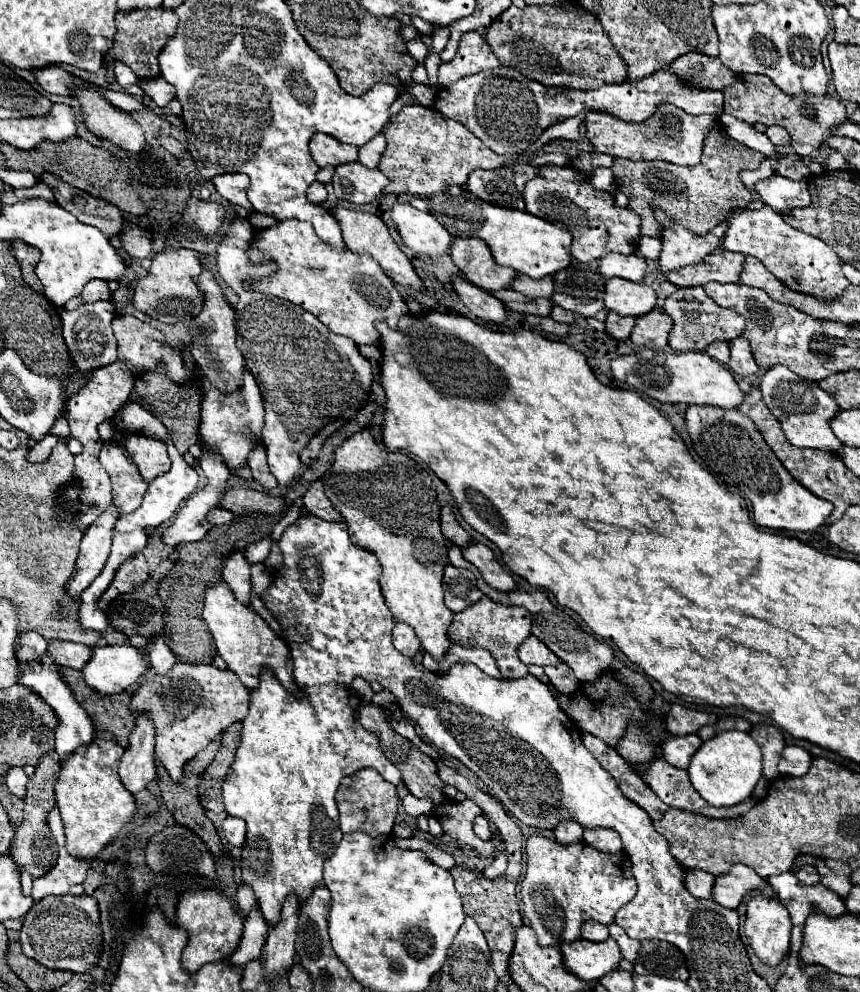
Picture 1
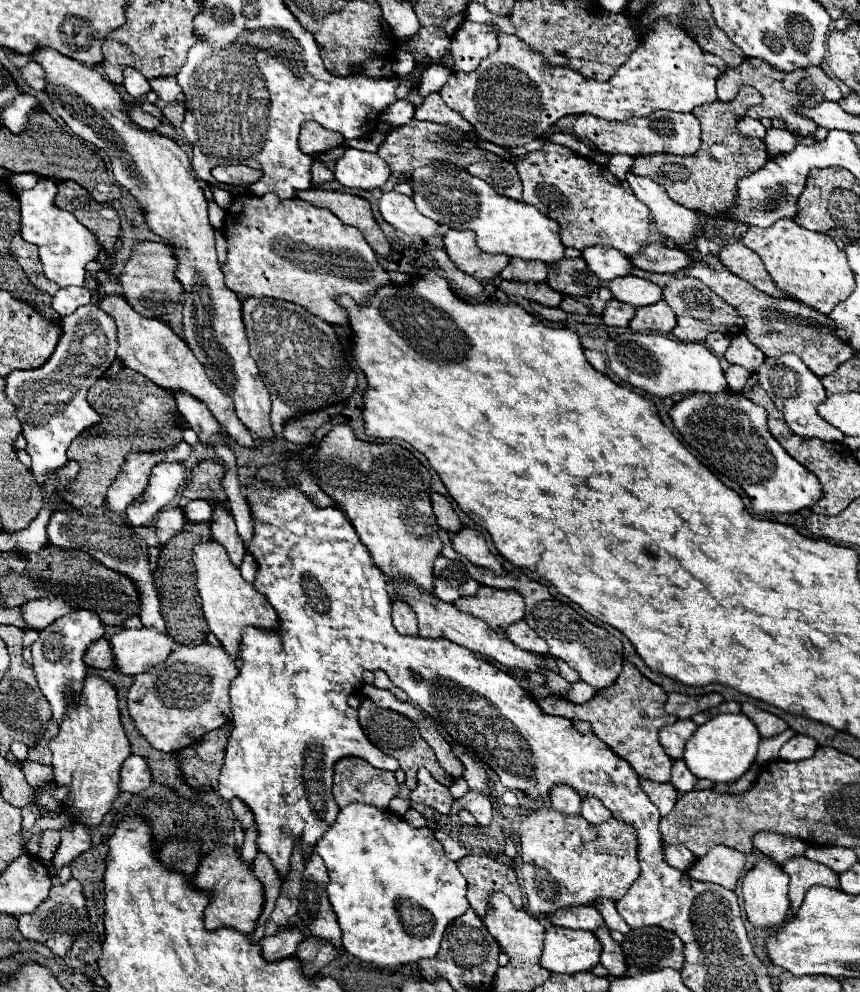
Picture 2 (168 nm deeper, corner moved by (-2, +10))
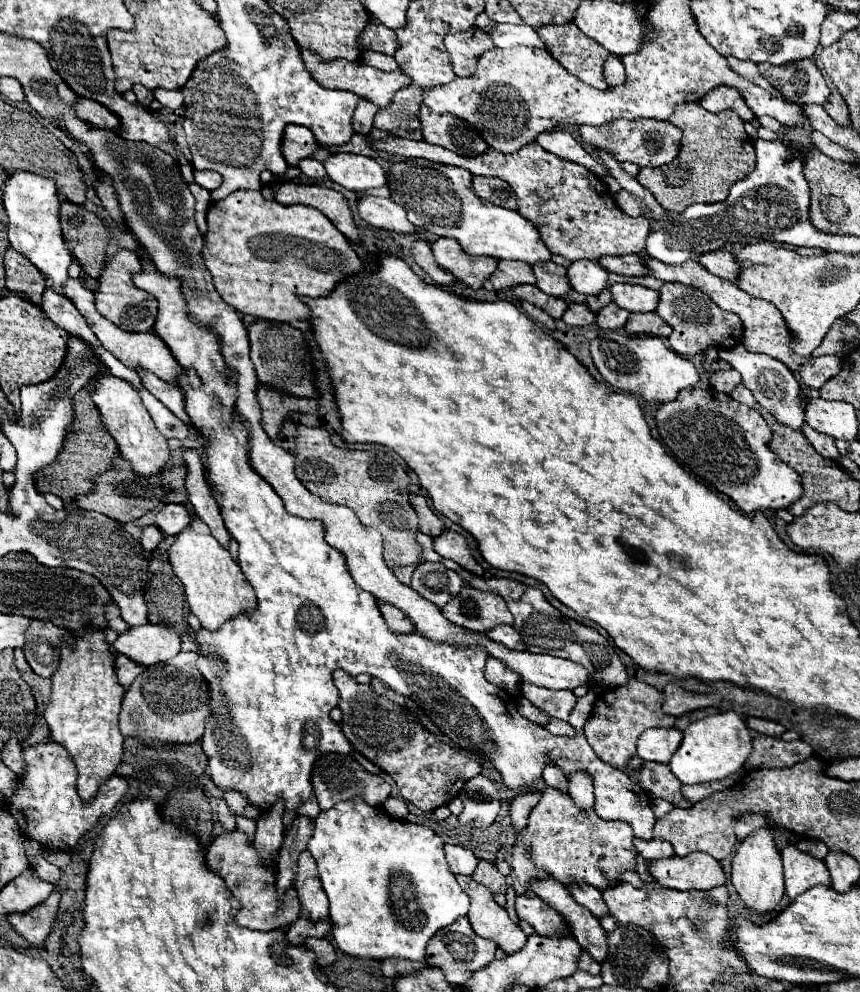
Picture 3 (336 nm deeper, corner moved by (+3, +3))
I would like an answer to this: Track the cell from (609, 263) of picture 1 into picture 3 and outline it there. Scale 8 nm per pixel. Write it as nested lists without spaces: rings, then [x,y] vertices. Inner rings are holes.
[[[580,259],[568,267],[568,279],[572,289],[584,295],[600,293],[608,283],[608,271],[598,261]]]

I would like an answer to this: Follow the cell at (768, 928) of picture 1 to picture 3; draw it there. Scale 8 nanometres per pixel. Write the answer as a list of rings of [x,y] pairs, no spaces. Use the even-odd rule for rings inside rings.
[[[756,831],[750,839],[742,841],[734,859],[732,859],[732,885],[736,887],[740,899],[746,909],[754,915],[770,915],[776,911],[778,903],[784,897],[784,875],[782,875],[782,859],[772,843],[772,835],[764,835],[764,831]]]

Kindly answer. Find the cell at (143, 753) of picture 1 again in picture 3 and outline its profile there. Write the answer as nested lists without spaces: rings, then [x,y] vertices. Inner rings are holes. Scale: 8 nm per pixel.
[[[42,743],[36,747],[28,747],[24,751],[26,771],[18,779],[14,799],[8,803],[8,811],[18,821],[20,829],[26,837],[40,841],[46,849],[64,849],[70,851],[78,839],[106,813],[114,809],[114,805],[128,791],[128,781],[122,775],[112,775],[94,797],[92,803],[82,803],[76,793],[76,769],[70,755],[64,747],[56,743]]]

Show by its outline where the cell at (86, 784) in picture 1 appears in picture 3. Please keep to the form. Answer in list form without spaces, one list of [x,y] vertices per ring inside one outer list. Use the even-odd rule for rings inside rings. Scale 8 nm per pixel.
[[[86,631],[82,637],[76,637],[78,643],[64,645],[62,647],[62,661],[52,675],[52,695],[50,705],[46,709],[46,723],[50,727],[50,739],[58,745],[62,745],[68,755],[72,757],[76,771],[78,771],[78,795],[82,801],[92,801],[94,795],[100,789],[100,783],[104,783],[108,777],[114,775],[118,763],[122,761],[122,743],[124,737],[118,729],[118,713],[124,689],[116,681],[116,675],[112,671],[112,651],[104,639],[102,631]]]

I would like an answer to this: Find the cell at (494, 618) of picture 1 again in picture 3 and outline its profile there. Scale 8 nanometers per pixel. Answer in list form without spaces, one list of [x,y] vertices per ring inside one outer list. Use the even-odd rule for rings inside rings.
[[[464,585],[464,589],[460,591],[460,595],[456,595],[456,599],[446,603],[442,613],[448,615],[452,623],[480,633],[486,633],[502,623],[506,625],[514,623],[512,613],[508,611],[500,595],[472,589],[468,585]]]

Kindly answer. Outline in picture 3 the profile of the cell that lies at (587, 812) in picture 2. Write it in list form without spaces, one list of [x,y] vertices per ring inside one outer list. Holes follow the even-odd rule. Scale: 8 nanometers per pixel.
[[[570,775],[568,781],[570,781],[568,795],[576,803],[576,807],[582,811],[588,811],[590,807],[594,807],[594,787],[588,775]]]

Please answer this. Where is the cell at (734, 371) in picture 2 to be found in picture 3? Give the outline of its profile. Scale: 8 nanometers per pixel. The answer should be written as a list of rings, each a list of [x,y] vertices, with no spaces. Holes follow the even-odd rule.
[[[732,369],[732,371],[716,371],[710,377],[710,385],[716,391],[722,391],[727,395],[730,395],[736,389],[738,383],[740,383],[740,373],[736,369]]]

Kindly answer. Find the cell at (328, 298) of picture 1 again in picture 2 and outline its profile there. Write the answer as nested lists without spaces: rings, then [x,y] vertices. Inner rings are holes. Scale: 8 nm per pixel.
[[[249,192],[233,196],[231,206],[225,210],[223,234],[227,238],[227,260],[221,266],[225,286],[243,298],[267,296],[299,304],[329,324],[347,324],[347,312],[335,302],[337,296],[349,294],[359,304],[365,304],[379,286],[389,282],[387,272],[379,266],[375,252],[357,228],[343,224],[327,208],[317,208],[299,198],[279,200],[273,194],[253,196]]]

